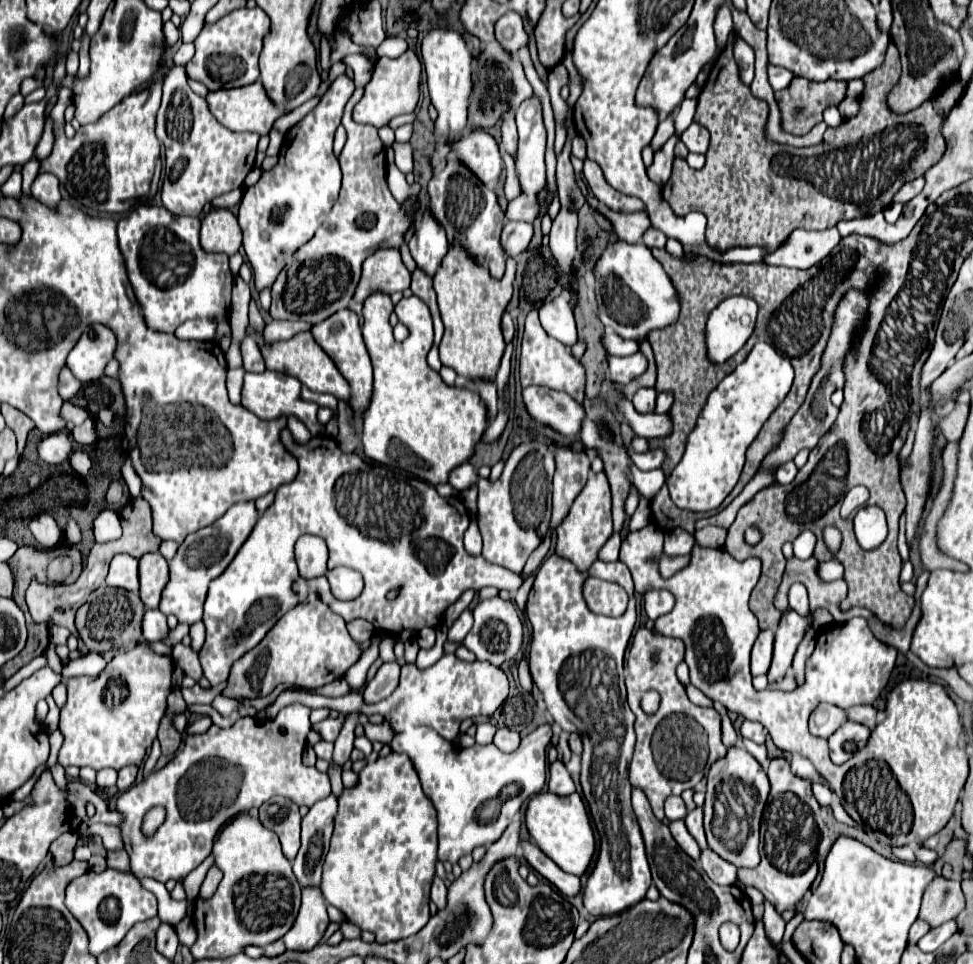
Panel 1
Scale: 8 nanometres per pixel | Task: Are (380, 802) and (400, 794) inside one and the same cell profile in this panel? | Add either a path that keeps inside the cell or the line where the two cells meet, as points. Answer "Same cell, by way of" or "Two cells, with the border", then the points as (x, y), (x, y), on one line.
Same cell, by way of (390, 797)

